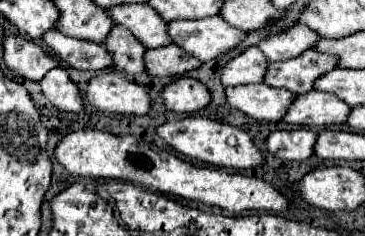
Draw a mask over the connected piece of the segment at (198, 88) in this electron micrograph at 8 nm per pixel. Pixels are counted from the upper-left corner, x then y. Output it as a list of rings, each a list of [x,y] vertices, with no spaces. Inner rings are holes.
[[[179,78],[163,90],[165,106],[179,114],[193,114],[203,110],[211,102],[211,94],[205,84],[195,78]]]

